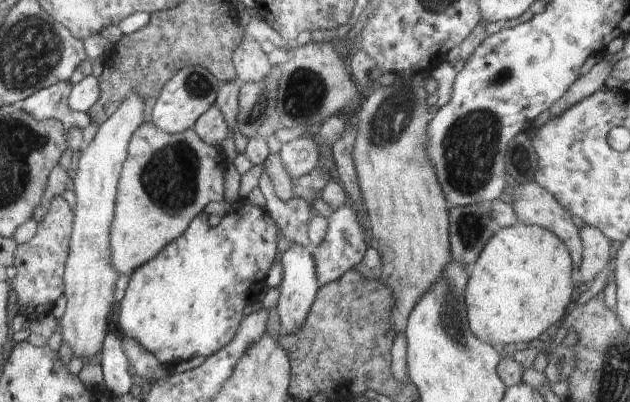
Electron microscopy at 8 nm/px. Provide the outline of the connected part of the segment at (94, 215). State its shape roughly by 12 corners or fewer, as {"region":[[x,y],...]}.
{"region":[[129,93],[81,149],[57,324],[101,351],[120,277],[110,231],[145,101]]}

